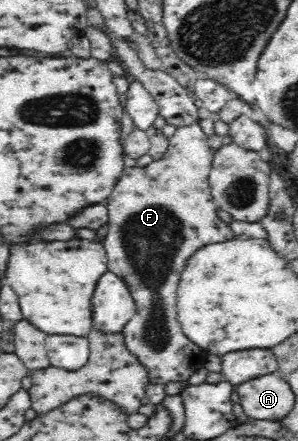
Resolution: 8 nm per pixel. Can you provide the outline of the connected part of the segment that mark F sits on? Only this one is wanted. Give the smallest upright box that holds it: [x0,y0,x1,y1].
[102,118,237,385]

